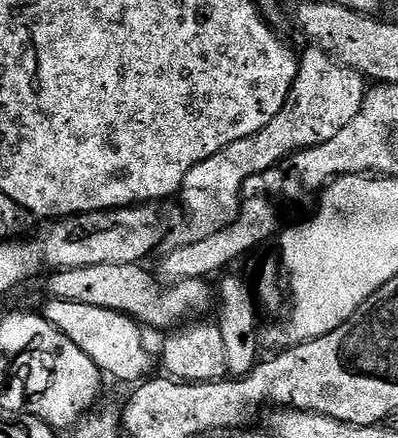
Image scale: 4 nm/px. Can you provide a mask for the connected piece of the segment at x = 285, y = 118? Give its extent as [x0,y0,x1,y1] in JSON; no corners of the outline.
[162,45,368,253]

